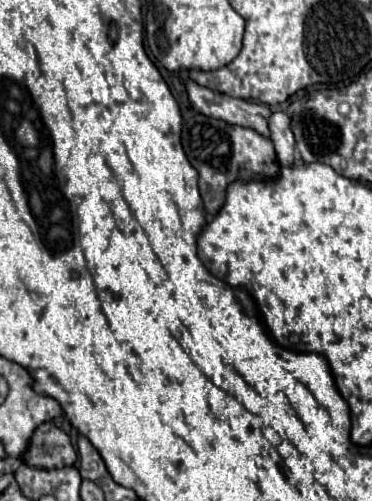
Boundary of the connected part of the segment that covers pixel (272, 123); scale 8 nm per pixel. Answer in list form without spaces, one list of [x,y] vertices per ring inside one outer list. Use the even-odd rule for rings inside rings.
[[[275,111],[269,117],[269,129],[279,163],[289,167],[289,157],[295,157],[295,135],[291,131],[291,119],[283,111]]]

